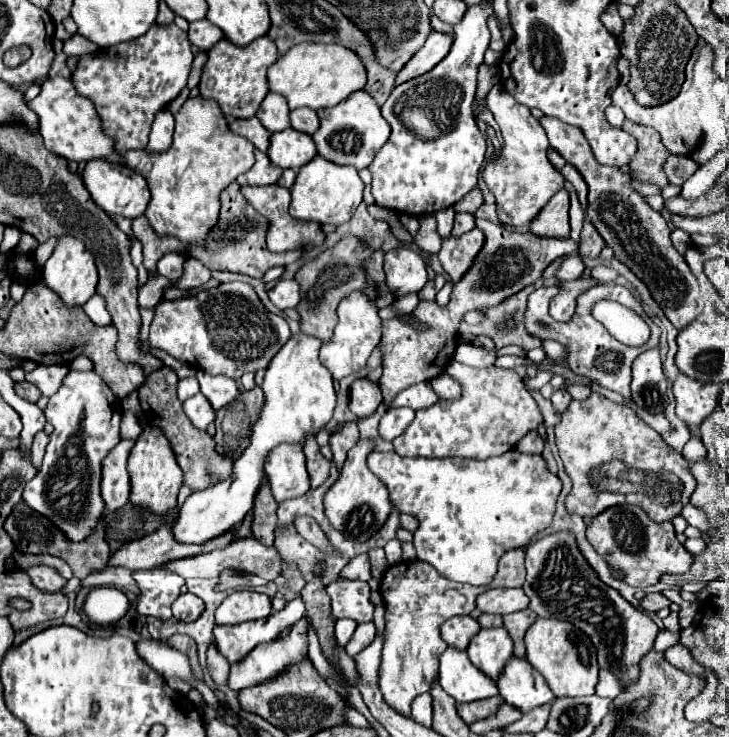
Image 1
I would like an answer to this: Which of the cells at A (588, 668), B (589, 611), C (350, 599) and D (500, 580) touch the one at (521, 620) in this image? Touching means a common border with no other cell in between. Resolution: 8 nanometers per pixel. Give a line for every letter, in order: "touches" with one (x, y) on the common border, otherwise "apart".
A: touches (524, 637)
B: touches (533, 611)
C: apart
D: apart

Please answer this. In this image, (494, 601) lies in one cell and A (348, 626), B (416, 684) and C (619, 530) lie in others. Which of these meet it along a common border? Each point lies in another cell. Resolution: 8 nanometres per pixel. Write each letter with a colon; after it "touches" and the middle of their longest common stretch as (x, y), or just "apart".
A: apart
B: touches (478, 595)
C: apart

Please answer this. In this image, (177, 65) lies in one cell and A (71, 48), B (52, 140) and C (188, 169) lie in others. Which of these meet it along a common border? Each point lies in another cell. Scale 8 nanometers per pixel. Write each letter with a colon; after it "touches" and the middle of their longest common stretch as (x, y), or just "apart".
A: touches (90, 53)
B: touches (96, 112)
C: touches (134, 149)

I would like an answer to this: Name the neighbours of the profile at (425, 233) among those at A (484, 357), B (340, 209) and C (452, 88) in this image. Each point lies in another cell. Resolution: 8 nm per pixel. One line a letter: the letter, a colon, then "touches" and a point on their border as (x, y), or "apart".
A: apart
B: apart
C: touches (425, 214)

